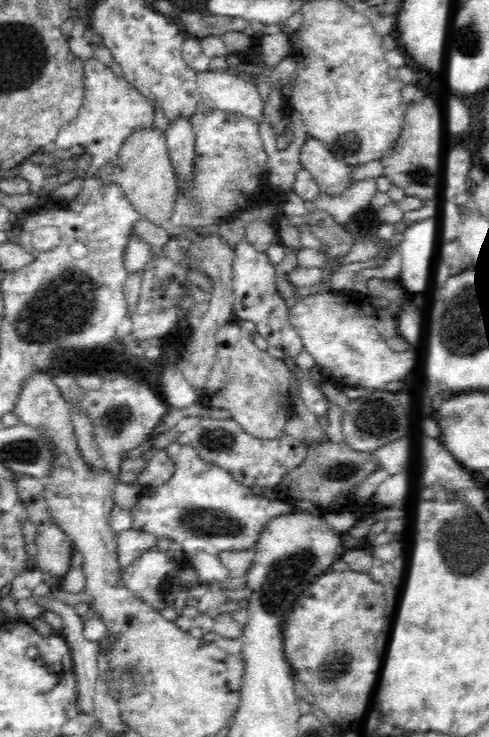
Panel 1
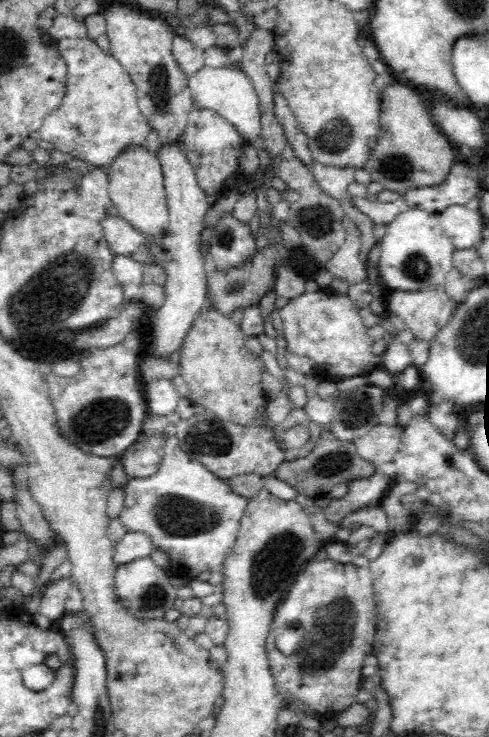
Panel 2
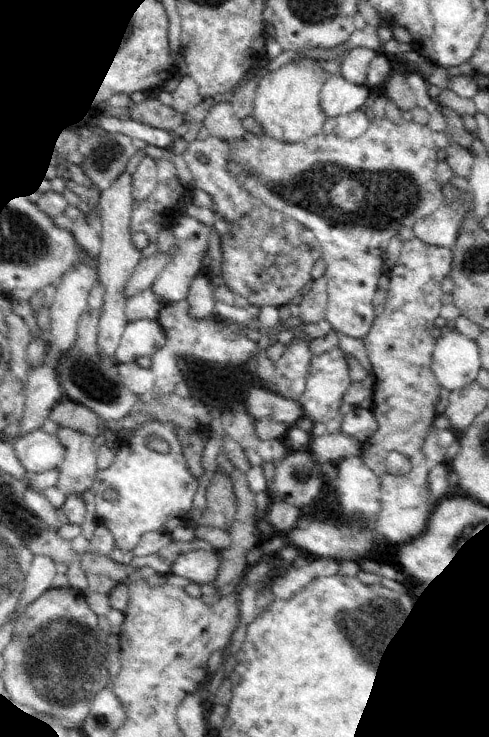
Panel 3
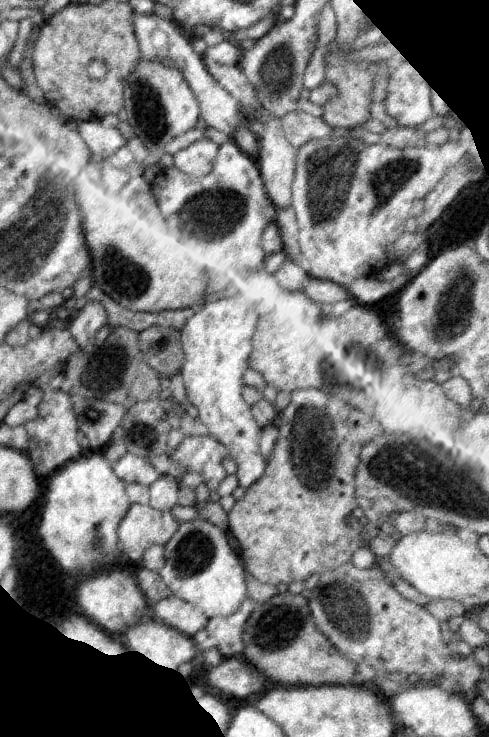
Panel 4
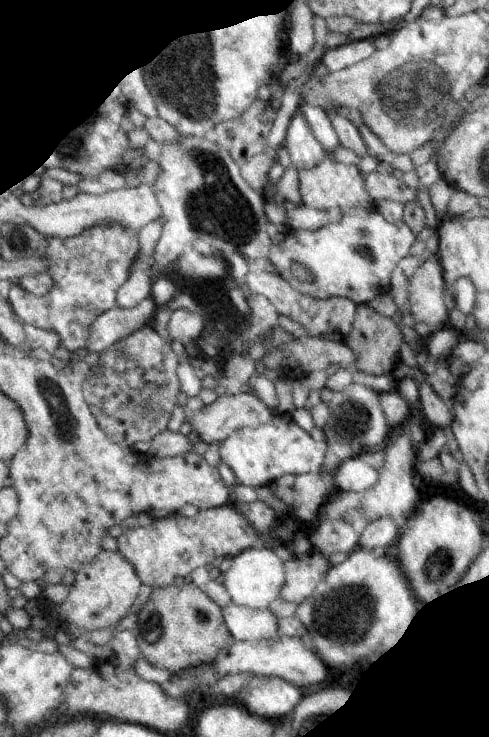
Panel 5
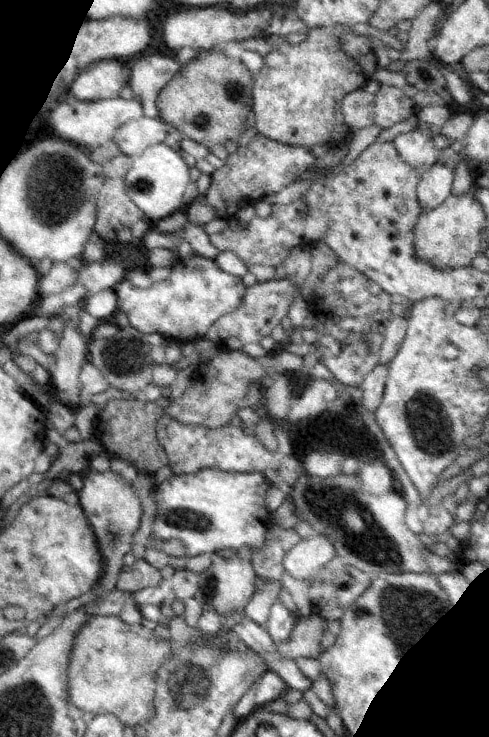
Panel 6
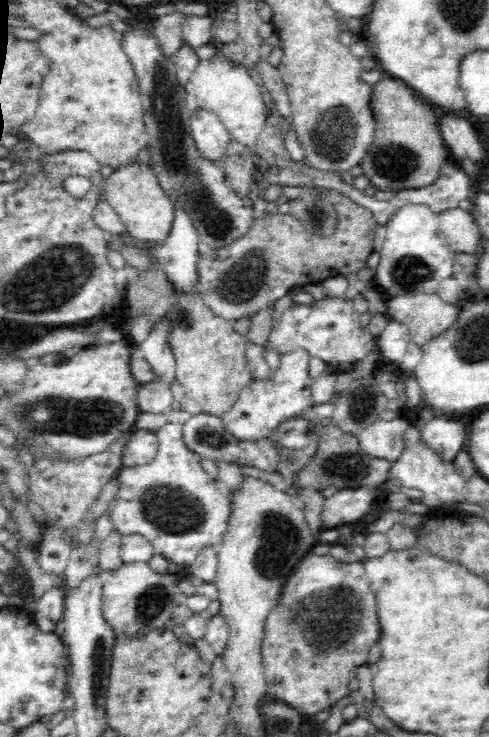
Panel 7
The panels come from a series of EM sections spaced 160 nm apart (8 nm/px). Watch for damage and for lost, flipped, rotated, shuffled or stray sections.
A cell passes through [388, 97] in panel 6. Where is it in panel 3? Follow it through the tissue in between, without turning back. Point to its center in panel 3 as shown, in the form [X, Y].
[355, 196]

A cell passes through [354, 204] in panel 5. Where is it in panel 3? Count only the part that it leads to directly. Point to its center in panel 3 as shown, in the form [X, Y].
[77, 473]

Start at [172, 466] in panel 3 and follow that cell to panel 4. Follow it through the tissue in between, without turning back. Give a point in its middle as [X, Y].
[222, 215]

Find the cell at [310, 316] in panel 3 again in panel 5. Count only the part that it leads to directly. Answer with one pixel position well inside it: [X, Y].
[166, 444]

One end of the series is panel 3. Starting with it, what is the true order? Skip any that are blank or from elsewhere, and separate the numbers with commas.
3, 5, 6, 1, 2, 7, 4

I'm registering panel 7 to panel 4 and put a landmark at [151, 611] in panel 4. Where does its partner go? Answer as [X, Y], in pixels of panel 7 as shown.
[478, 257]

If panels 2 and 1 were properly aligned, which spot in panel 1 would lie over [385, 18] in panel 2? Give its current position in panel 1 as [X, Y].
[402, 21]

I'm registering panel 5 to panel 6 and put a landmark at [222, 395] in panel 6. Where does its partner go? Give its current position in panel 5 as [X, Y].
[273, 352]

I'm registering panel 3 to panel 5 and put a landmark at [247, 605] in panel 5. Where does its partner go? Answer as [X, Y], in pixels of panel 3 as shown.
[481, 351]

